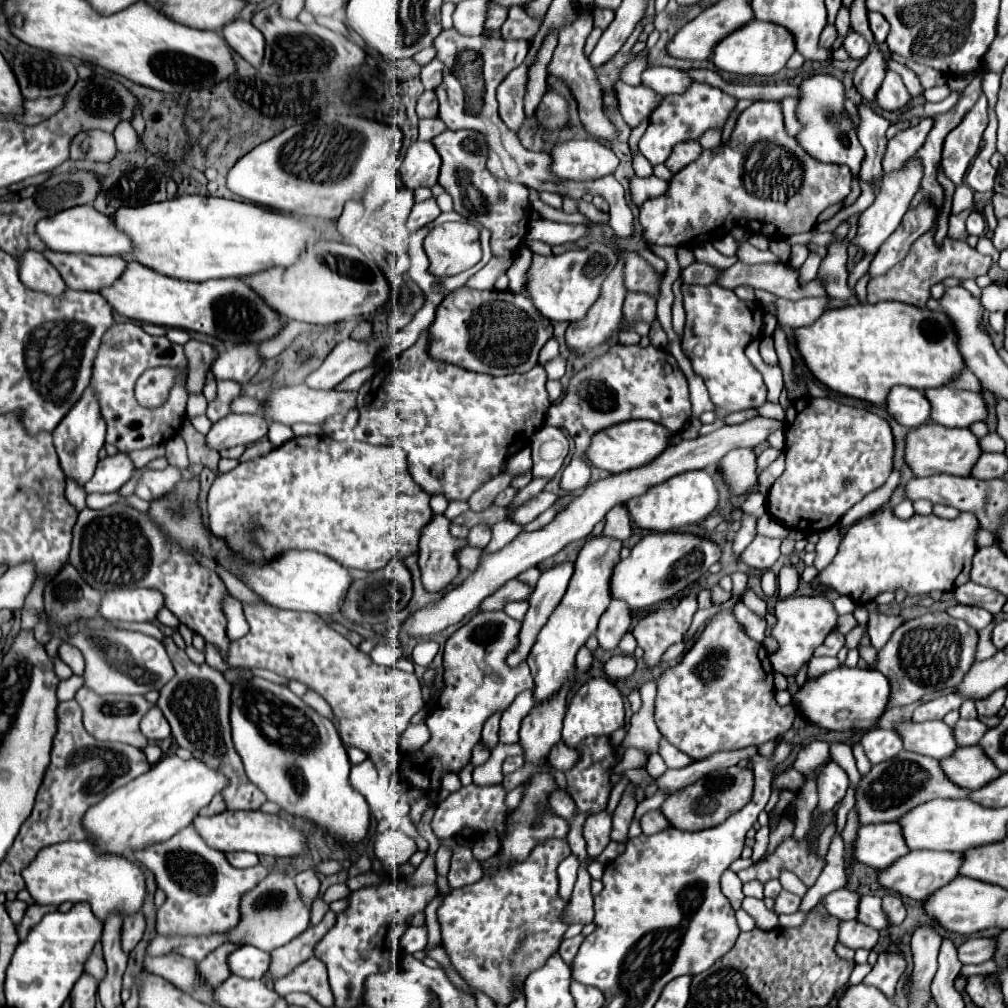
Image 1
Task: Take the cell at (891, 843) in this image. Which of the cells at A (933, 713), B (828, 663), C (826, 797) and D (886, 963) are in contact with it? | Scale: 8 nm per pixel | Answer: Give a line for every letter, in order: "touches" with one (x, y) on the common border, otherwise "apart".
A: apart
B: apart
C: apart
D: apart

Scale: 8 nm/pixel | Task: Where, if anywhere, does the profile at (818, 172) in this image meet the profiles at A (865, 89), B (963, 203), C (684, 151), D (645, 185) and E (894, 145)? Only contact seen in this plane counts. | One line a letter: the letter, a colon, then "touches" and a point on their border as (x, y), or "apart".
A: apart
B: apart
C: touches (690, 162)
D: touches (656, 197)
E: apart

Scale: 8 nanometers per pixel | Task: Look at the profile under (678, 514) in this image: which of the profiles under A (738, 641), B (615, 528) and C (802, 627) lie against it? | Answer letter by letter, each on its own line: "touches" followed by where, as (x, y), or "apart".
A: apart
B: touches (629, 513)
C: apart

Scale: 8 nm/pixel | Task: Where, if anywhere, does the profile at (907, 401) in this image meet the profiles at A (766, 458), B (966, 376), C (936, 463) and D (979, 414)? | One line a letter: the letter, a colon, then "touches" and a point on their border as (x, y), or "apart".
A: apart
B: apart
C: touches (922, 424)
D: touches (930, 404)

